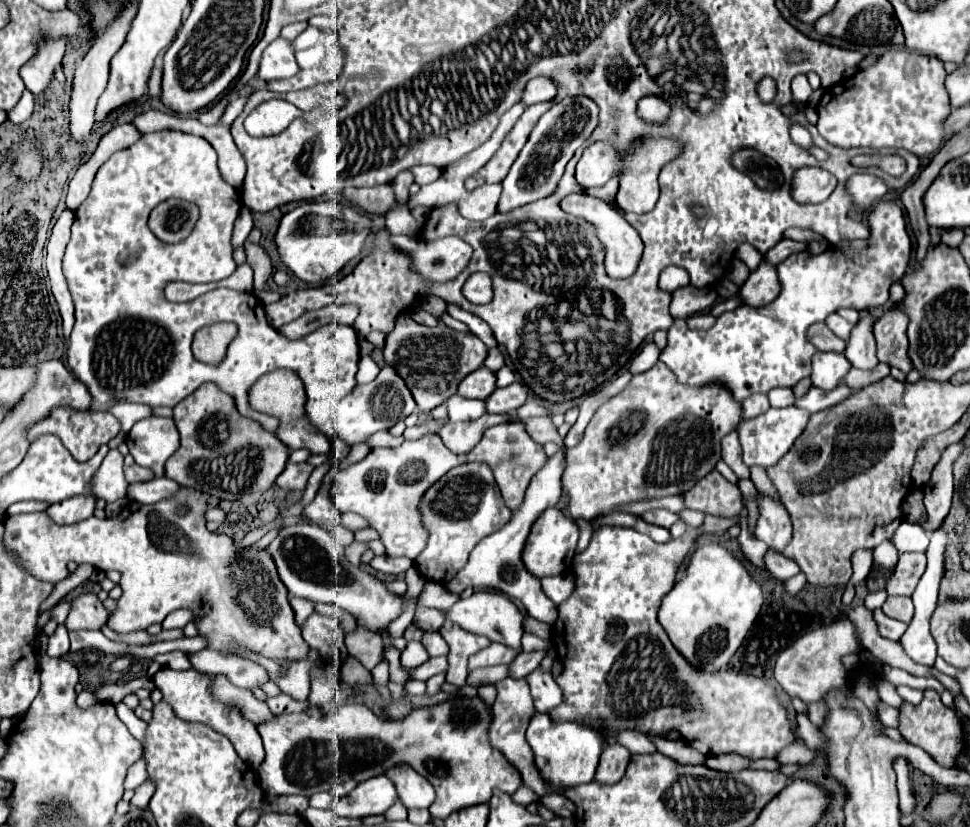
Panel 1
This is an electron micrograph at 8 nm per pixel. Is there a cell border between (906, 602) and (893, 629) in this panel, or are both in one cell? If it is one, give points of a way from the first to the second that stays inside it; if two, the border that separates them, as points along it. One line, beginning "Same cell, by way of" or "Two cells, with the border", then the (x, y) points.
Two cells, with the border (882, 608), (882, 611), (887, 616), (889, 616), (889, 618), (894, 618), (895, 620), (900, 620), (901, 622), (908, 623)

